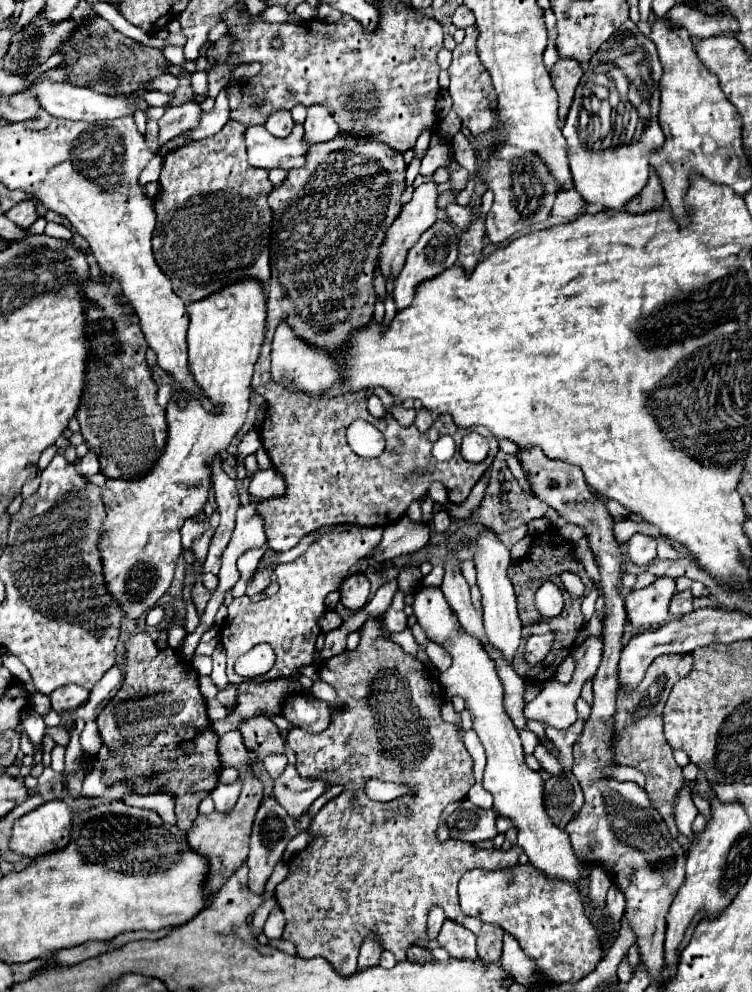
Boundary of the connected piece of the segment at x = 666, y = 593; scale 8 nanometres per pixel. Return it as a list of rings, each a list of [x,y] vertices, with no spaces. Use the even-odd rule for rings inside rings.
[[[657,578],[651,586],[631,590],[625,596],[627,620],[635,628],[655,628],[669,616],[669,602],[675,594],[673,578]]]

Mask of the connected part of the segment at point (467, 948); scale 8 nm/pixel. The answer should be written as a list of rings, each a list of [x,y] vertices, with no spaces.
[[[445,920],[443,928],[437,936],[437,942],[441,948],[445,948],[455,958],[469,958],[469,960],[477,958],[475,936],[453,920]]]

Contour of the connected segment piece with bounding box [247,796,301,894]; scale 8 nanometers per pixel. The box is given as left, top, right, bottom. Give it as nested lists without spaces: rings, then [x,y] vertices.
[[[275,796],[265,798],[265,802],[259,806],[257,814],[255,814],[255,822],[253,822],[253,834],[251,834],[251,850],[249,850],[249,858],[247,858],[247,866],[249,866],[249,890],[255,894],[263,894],[265,892],[265,882],[269,880],[275,864],[281,860],[287,844],[291,838],[295,838],[301,830],[297,828],[295,820],[291,820],[291,816],[287,816],[287,812],[283,808],[279,808],[279,802],[275,800]]]

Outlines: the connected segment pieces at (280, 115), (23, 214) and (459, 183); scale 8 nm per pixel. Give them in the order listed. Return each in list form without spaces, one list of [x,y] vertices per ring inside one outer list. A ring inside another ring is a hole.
[[[281,110],[281,112],[271,114],[269,120],[267,120],[267,124],[265,124],[265,128],[267,128],[273,136],[277,136],[277,138],[289,136],[291,130],[293,130],[293,126],[295,126],[295,122],[293,122],[293,118],[291,118],[291,114],[289,114],[287,110]]]
[[[27,200],[27,202],[21,202],[21,204],[13,206],[5,216],[11,222],[15,222],[19,228],[27,230],[37,220],[37,206],[35,206],[33,200]]]
[[[455,160],[447,166],[447,170],[449,170],[449,178],[451,178],[451,190],[461,192],[469,182],[469,172],[463,166],[459,166]]]

